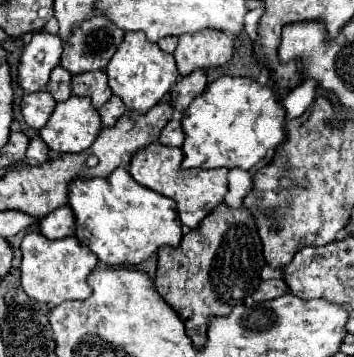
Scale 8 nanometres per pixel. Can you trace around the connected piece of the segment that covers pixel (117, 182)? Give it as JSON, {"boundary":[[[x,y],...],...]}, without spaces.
{"boundary":[[[118,167],[104,179],[76,179],[70,185],[68,205],[44,215],[38,221],[40,231],[48,239],[62,239],[76,233],[76,237],[106,265],[138,265],[158,253],[160,247],[176,247],[182,239],[176,201],[138,185],[124,167]]]}

